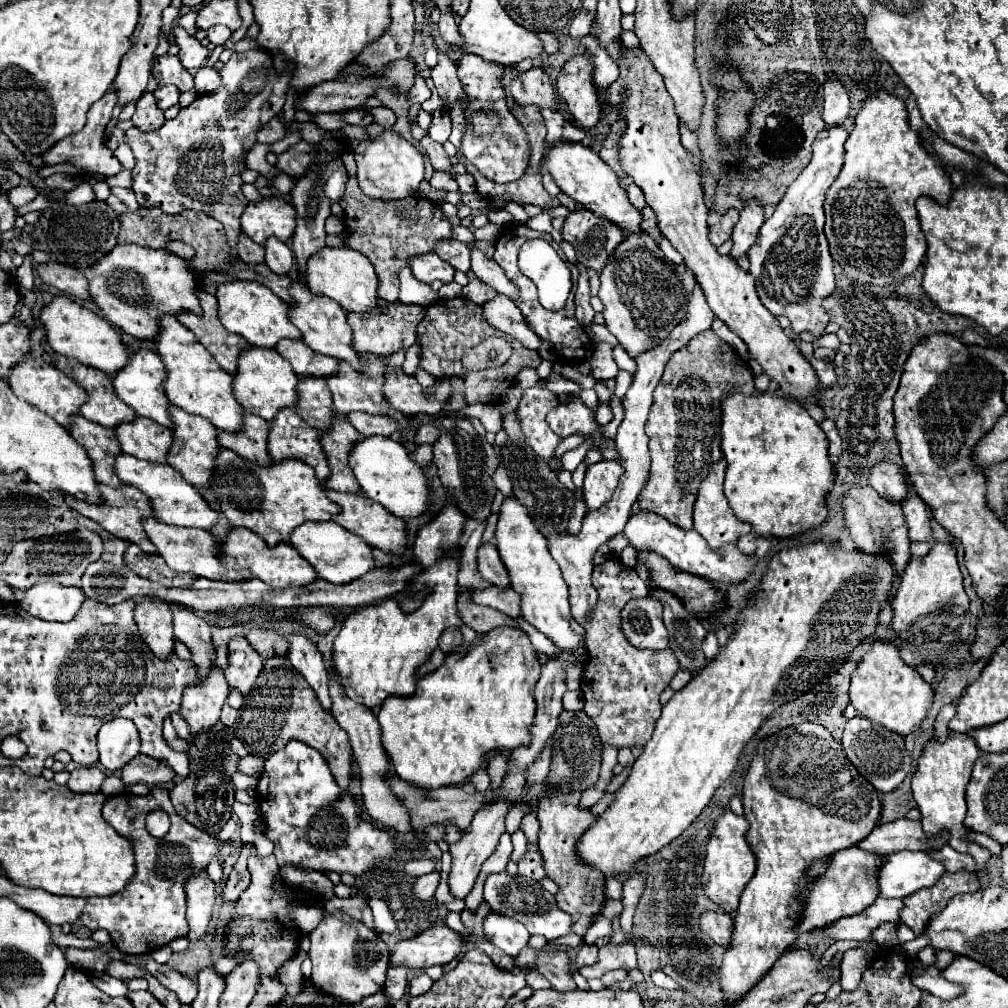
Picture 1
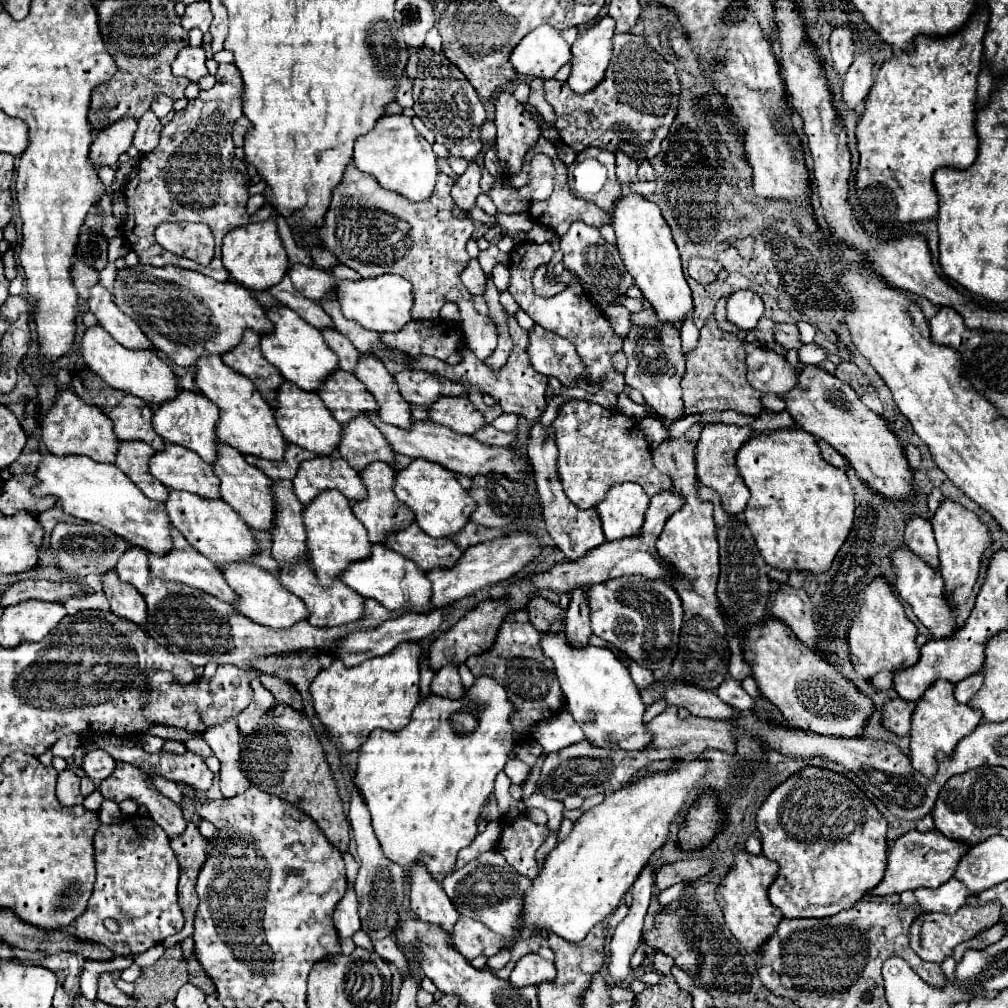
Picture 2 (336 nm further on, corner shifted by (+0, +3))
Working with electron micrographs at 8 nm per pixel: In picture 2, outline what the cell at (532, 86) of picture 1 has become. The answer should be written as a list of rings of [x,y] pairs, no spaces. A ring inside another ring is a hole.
[[[614,35],[614,55],[612,55],[612,65],[608,65],[608,77],[592,89],[592,93],[576,95],[572,93],[568,83],[560,83],[556,79],[546,79],[544,81],[544,93],[546,101],[554,107],[556,111],[556,127],[560,133],[560,139],[574,149],[574,153],[580,153],[588,147],[600,147],[606,151],[616,153],[616,149],[624,149],[624,153],[632,153],[638,161],[652,159],[660,153],[660,143],[666,139],[670,133],[670,125],[676,117],[678,109],[678,95],[680,95],[680,81],[676,75],[676,69],[672,63],[668,63],[660,53],[656,53],[644,37],[636,35]]]

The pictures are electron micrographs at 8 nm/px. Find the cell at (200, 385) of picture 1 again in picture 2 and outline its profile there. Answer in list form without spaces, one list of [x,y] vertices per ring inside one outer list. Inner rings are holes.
[[[210,355],[196,363],[196,383],[200,391],[220,409],[220,421],[218,421],[218,439],[224,445],[230,445],[238,449],[242,455],[256,455],[270,461],[282,461],[284,451],[288,447],[288,441],[280,433],[272,407],[260,397],[258,389],[248,381],[248,377],[232,371],[228,365],[222,363],[220,357]]]

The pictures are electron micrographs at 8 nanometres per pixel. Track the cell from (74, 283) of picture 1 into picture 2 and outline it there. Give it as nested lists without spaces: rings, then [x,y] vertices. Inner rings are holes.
[[[94,285],[90,289],[90,301],[88,309],[96,315],[100,325],[124,347],[132,351],[144,351],[152,349],[154,345],[148,341],[148,337],[142,333],[142,329],[136,325],[134,319],[124,315],[112,301],[112,295],[102,285]]]

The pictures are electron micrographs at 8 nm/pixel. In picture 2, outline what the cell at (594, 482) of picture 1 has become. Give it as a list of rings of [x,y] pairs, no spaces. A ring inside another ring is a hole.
[[[636,483],[614,485],[606,499],[596,505],[602,519],[606,541],[636,537],[642,531],[644,515],[648,509],[648,495]]]

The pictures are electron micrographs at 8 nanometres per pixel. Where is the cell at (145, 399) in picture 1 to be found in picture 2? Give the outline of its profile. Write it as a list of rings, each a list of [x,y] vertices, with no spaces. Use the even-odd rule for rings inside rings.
[[[180,391],[176,399],[166,401],[164,405],[158,405],[154,409],[154,431],[168,443],[176,443],[196,451],[208,463],[216,461],[216,449],[218,449],[216,421],[218,421],[216,405],[208,401],[204,395],[192,391]]]

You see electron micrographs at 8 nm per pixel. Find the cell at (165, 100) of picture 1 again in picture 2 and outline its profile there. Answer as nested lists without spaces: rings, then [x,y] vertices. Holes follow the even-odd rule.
[[[158,95],[158,97],[154,99],[154,103],[152,103],[152,113],[154,113],[158,119],[162,119],[162,117],[166,117],[170,111],[172,111],[172,99],[166,97],[166,95]]]

